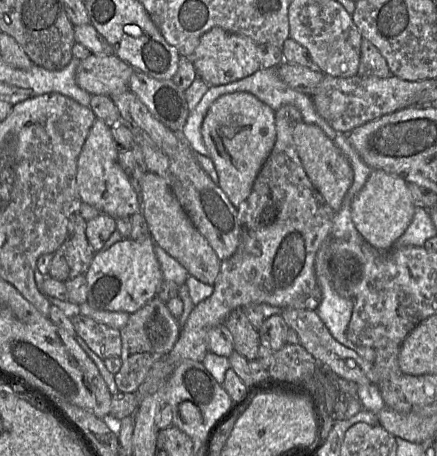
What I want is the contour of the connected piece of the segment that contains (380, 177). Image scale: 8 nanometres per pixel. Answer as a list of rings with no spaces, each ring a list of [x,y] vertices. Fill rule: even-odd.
[[[373,170],[351,203],[351,218],[366,242],[378,251],[388,251],[395,247],[411,223],[414,209],[408,183],[403,178],[382,170]]]

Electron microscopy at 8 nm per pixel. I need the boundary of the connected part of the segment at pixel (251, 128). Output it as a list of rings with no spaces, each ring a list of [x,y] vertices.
[[[249,92],[220,96],[208,109],[201,134],[219,178],[219,186],[237,208],[250,195],[255,179],[276,141],[276,112]]]

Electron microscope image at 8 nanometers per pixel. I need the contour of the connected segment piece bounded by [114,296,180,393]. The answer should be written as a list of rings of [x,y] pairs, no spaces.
[[[157,296],[138,311],[130,314],[127,324],[120,329],[122,366],[119,372],[114,374],[118,390],[123,393],[136,393],[153,364],[162,357],[166,357],[172,350],[179,334],[178,319]]]

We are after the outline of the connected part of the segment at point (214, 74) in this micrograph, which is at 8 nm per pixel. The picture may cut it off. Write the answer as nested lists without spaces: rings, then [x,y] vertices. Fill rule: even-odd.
[[[213,27],[201,36],[192,61],[198,77],[210,86],[240,80],[262,68],[259,47],[251,38],[228,32],[220,27]]]

